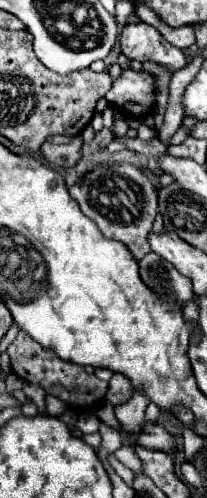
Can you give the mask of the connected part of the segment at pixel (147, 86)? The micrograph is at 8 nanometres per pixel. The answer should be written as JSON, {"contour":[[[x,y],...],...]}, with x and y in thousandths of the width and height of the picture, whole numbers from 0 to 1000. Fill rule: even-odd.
{"contour":[[[633,137],[594,141],[565,161],[546,161],[536,181],[507,189],[517,205],[546,217],[575,217],[565,225],[614,237],[700,237],[758,209],[758,185],[749,185],[749,157],[681,141],[652,145]]]}

